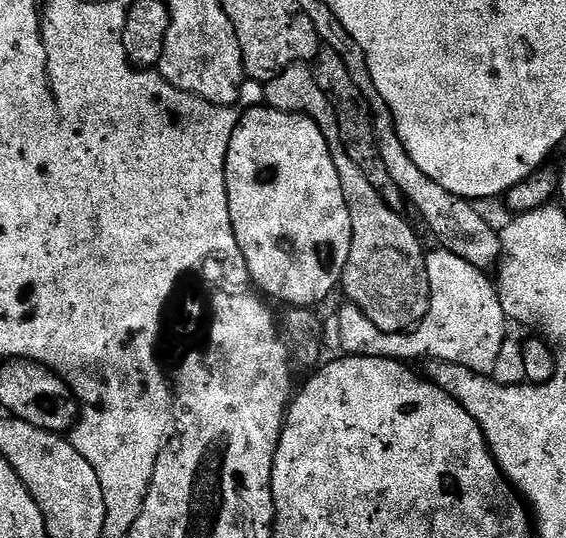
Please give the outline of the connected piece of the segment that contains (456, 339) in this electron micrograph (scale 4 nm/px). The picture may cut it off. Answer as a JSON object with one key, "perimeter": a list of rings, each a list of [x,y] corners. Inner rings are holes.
{"perimeter":[[[435,249],[427,255],[427,272],[431,286],[429,313],[419,326],[406,333],[385,333],[369,321],[354,305],[346,305],[339,311],[339,343],[347,355],[364,355],[412,361],[435,360],[463,365],[466,369],[490,376],[497,353],[509,337],[509,320],[499,300],[499,292],[486,270],[469,265],[452,251]]]}

